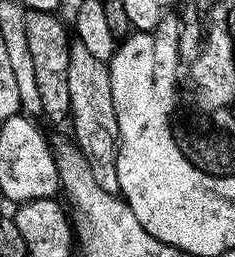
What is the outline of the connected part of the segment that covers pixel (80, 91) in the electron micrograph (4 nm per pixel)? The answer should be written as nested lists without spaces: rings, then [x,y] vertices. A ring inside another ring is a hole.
[[[74,39],[69,45],[69,65],[67,66],[67,90],[71,90],[71,125],[73,136],[95,182],[108,192],[120,193],[119,170],[117,169],[117,145],[120,141],[119,122],[115,114],[115,102],[111,98],[111,74],[108,63],[94,58],[83,46],[83,42]]]

